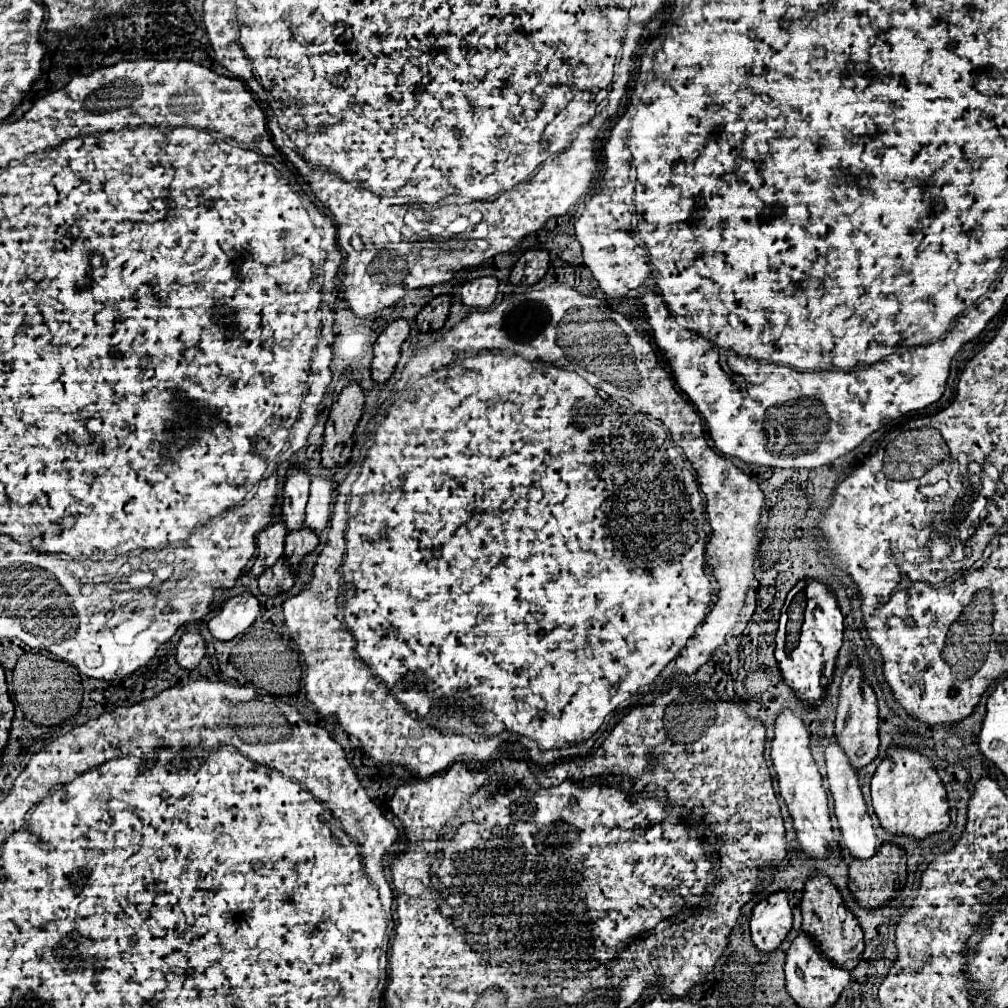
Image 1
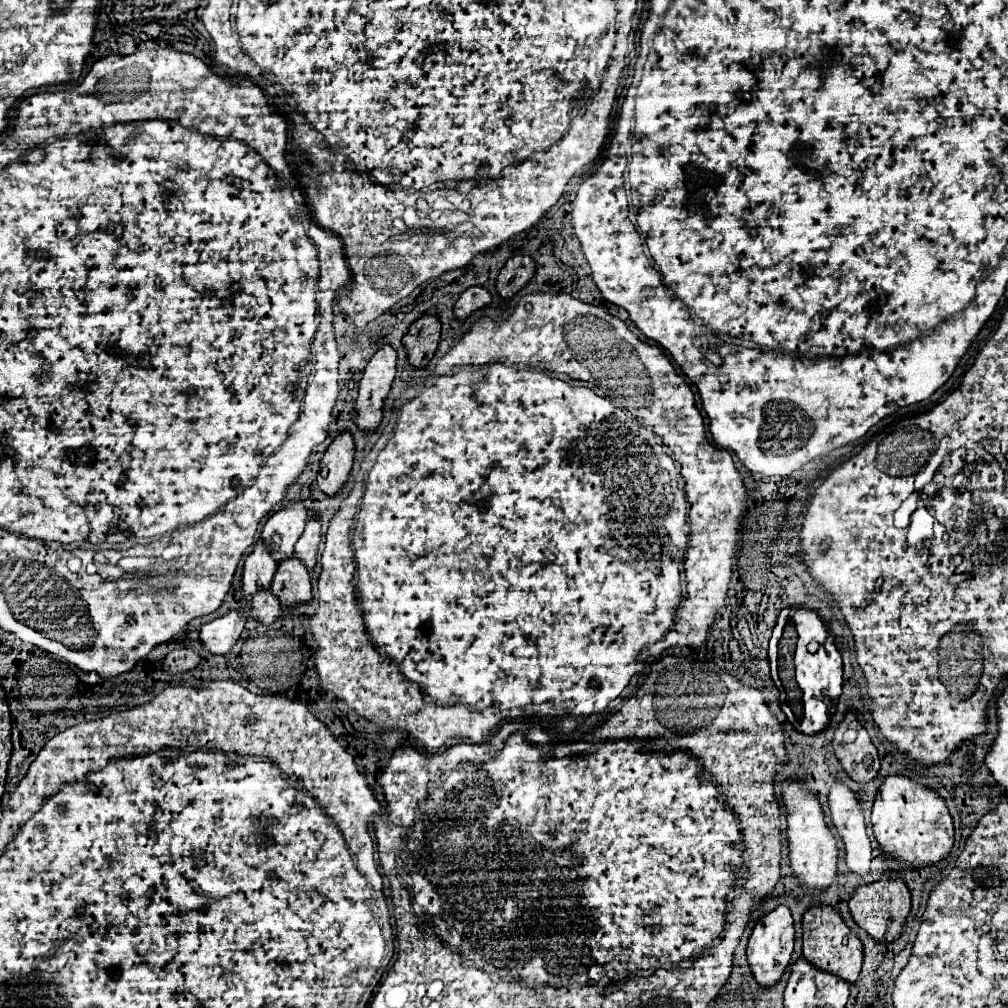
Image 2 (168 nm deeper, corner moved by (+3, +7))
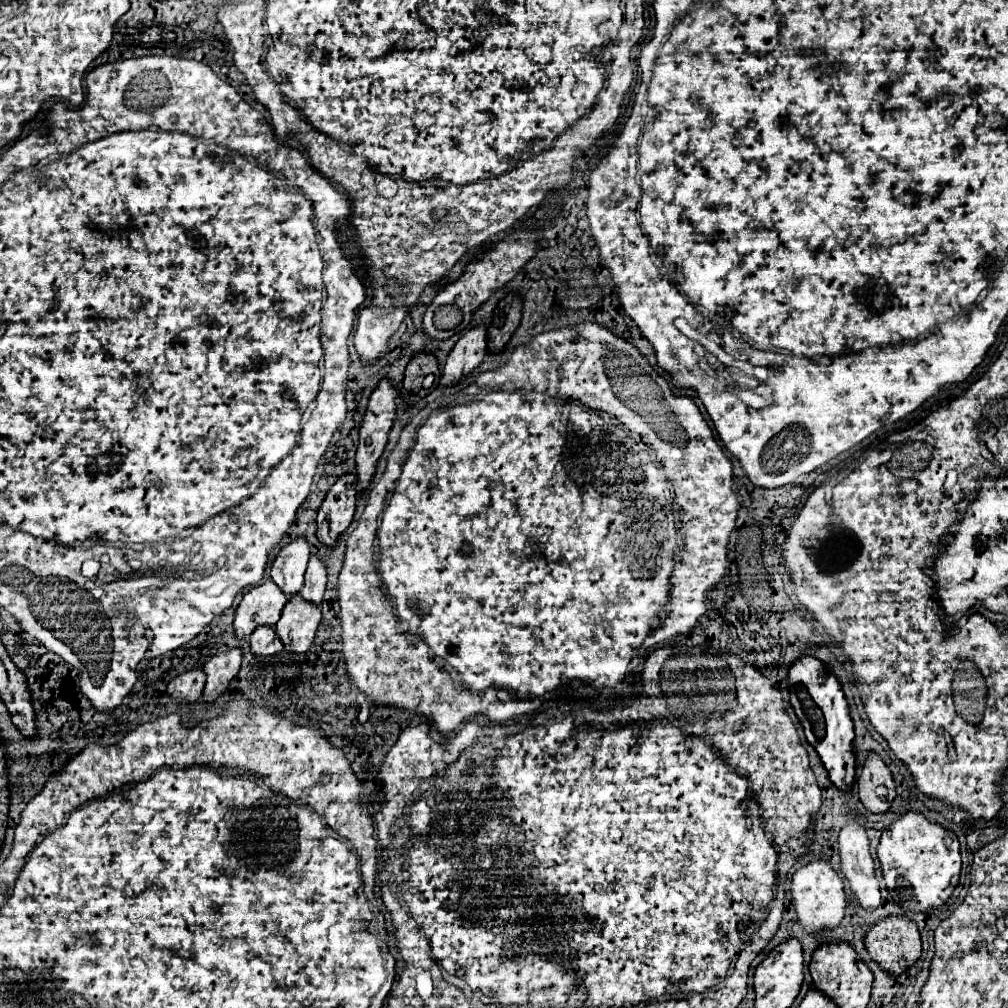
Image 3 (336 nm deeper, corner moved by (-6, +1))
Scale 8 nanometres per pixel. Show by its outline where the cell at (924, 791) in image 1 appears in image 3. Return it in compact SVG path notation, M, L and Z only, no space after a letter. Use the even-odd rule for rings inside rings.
M908 810L894 820L880 838L878 860L890 896L906 908L926 910L944 904L960 878L960 850L954 832L930 822L922 812ZM944 836L952 836L952 844L946 846ZM908 882L908 884L906 884Z

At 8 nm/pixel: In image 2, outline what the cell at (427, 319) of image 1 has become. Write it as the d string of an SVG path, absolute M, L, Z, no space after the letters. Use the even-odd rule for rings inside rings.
M423 316L411 324L409 332L403 336L403 346L407 360L413 368L427 368L429 360L437 350L441 334L441 322L433 316Z

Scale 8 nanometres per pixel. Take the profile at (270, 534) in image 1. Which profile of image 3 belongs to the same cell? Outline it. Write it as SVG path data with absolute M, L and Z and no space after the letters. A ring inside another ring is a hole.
M266 580L264 584L244 592L234 618L236 636L246 638L260 624L274 626L280 618L284 602L286 598L284 594L280 594L280 586L276 586L276 582L272 580Z

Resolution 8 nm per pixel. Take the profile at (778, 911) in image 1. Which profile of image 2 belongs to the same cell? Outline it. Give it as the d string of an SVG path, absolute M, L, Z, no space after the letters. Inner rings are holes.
M787 906L775 908L771 914L763 916L755 924L753 934L749 938L749 944L747 944L747 960L749 960L749 966L751 966L751 972L753 972L755 980L761 986L771 988L783 978L783 974L787 970L787 964L791 960L791 954L793 954L793 940L795 940L793 918L791 918L791 912L789 912Z

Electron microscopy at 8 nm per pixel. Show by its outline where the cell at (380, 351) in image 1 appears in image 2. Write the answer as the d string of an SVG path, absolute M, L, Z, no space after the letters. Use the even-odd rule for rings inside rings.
M383 344L375 356L369 360L365 372L363 372L363 378L359 382L359 396L355 400L355 424L359 430L363 432L375 432L381 424L381 418L383 418L383 402L391 390L391 384L393 384L393 378L395 378L395 360L397 360L397 354L395 350L389 346L389 344Z

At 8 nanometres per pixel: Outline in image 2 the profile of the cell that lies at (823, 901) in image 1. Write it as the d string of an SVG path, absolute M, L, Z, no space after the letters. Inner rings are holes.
M817 906L809 908L809 912L803 916L803 958L809 960L809 964L813 964L815 968L853 984L857 982L861 972L863 946L855 932L851 932L847 924L841 920L837 910L829 906Z

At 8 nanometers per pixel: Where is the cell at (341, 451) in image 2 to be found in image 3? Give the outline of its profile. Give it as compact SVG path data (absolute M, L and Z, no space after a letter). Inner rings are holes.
M356 474L338 476L336 484L326 494L318 518L316 538L326 546L334 546L338 536L350 526L356 508Z

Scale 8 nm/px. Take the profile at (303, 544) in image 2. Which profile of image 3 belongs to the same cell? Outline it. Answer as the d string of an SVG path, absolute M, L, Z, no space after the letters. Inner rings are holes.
M312 554L308 568L306 568L304 586L302 586L300 594L304 600L310 600L314 604L322 604L324 590L326 590L326 564L320 556Z

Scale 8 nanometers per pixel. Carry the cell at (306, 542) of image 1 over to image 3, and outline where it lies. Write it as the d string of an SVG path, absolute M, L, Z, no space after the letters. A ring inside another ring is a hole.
M296 594L296 598L286 600L286 606L276 624L276 632L280 634L286 650L306 652L314 640L320 620L322 612L318 604L304 600L300 594Z

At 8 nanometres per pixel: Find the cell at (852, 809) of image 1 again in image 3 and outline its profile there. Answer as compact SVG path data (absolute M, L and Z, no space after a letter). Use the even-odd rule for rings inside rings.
M848 820L838 836L840 870L848 878L850 888L860 906L872 910L880 904L880 884L870 854L870 838L866 828L856 820Z

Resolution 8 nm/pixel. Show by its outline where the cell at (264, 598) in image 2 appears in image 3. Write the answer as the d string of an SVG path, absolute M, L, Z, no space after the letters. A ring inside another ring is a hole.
M258 626L250 634L250 648L262 662L270 662L274 654L282 652L282 642L274 626Z

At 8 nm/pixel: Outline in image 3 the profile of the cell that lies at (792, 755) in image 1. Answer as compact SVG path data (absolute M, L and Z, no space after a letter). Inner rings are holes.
M818 858L802 868L798 868L792 876L792 900L796 906L798 920L804 924L806 932L816 932L820 928L834 928L840 924L846 908L846 892L844 880L832 868L828 858Z

